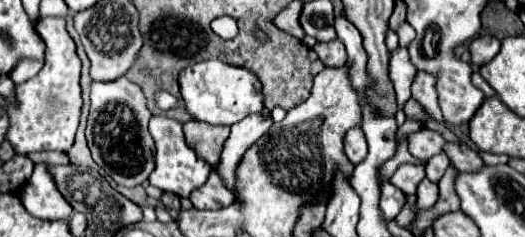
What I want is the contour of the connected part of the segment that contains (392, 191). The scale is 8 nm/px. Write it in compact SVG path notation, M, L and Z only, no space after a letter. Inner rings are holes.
M383 182L381 198L379 198L379 210L381 210L383 218L387 218L387 220L395 218L403 204L405 204L405 194L399 188L395 188L391 182Z

